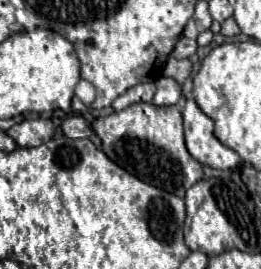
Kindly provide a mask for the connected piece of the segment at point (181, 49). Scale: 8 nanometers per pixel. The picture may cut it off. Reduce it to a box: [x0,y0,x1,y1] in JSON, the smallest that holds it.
[172,36,196,58]

